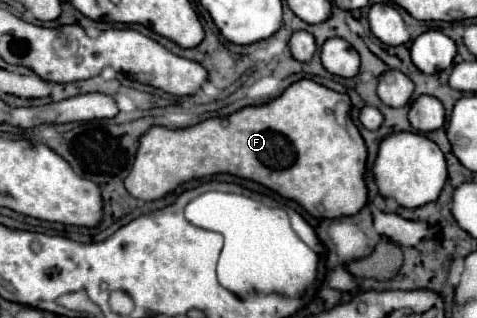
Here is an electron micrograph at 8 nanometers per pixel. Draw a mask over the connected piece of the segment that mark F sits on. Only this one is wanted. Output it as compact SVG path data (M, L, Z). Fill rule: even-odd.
M298 80L284 90L282 96L262 106L242 108L226 118L210 118L190 128L170 130L164 126L152 126L138 144L136 160L128 178L124 180L126 190L140 200L158 200L178 188L182 182L218 172L228 172L240 178L256 180L266 188L278 192L282 198L298 202L314 218L342 218L354 216L366 204L366 144L352 120L338 124L334 118L334 106L344 98L314 80Z

